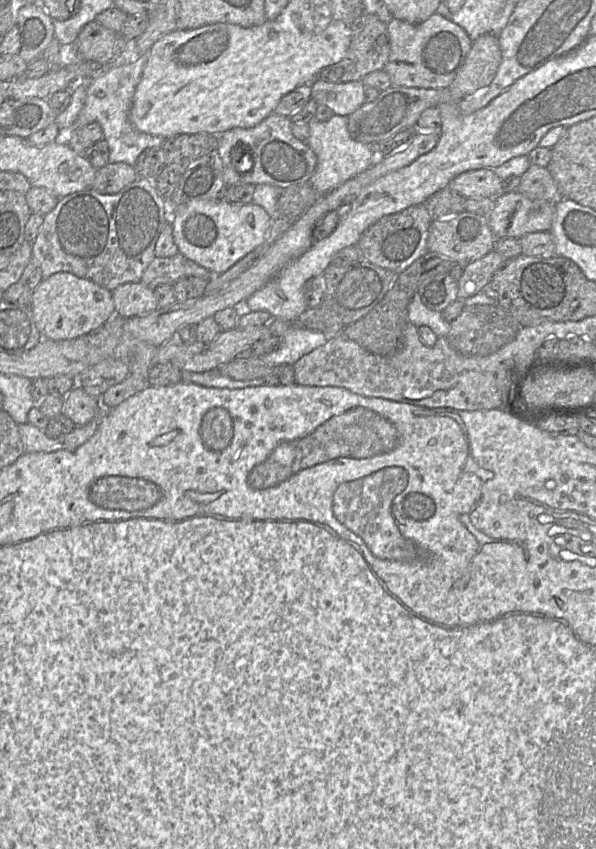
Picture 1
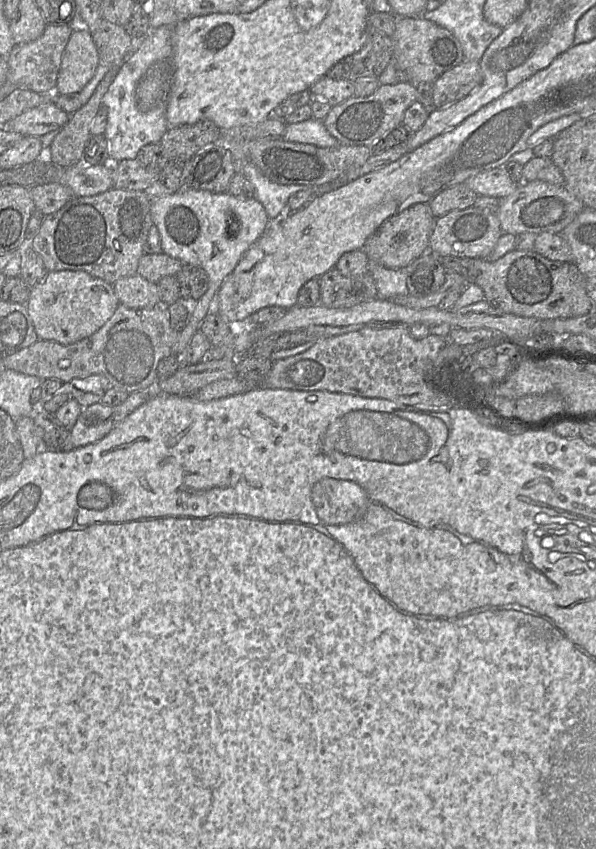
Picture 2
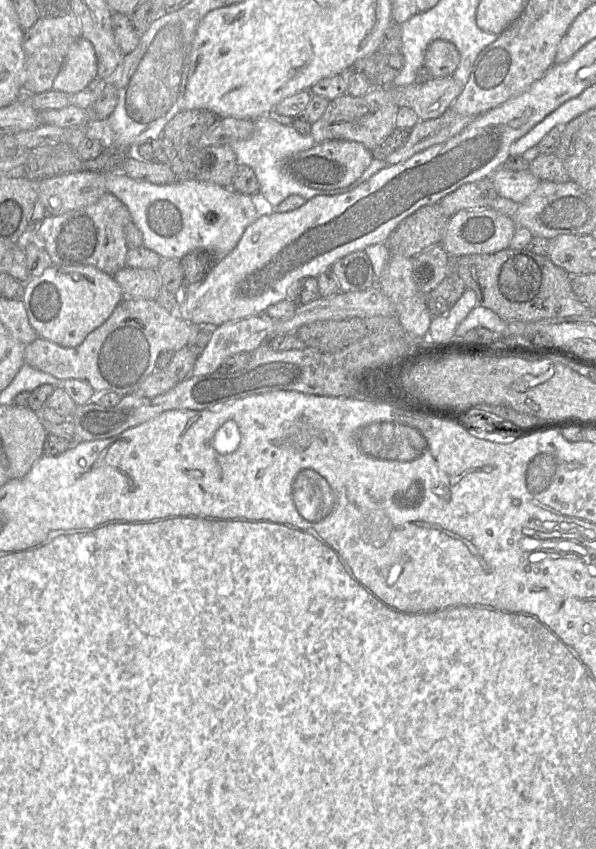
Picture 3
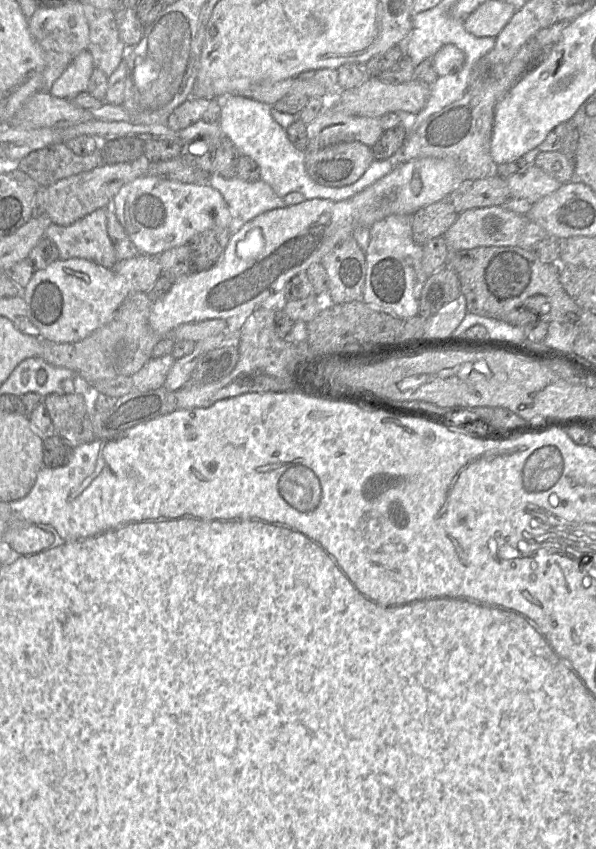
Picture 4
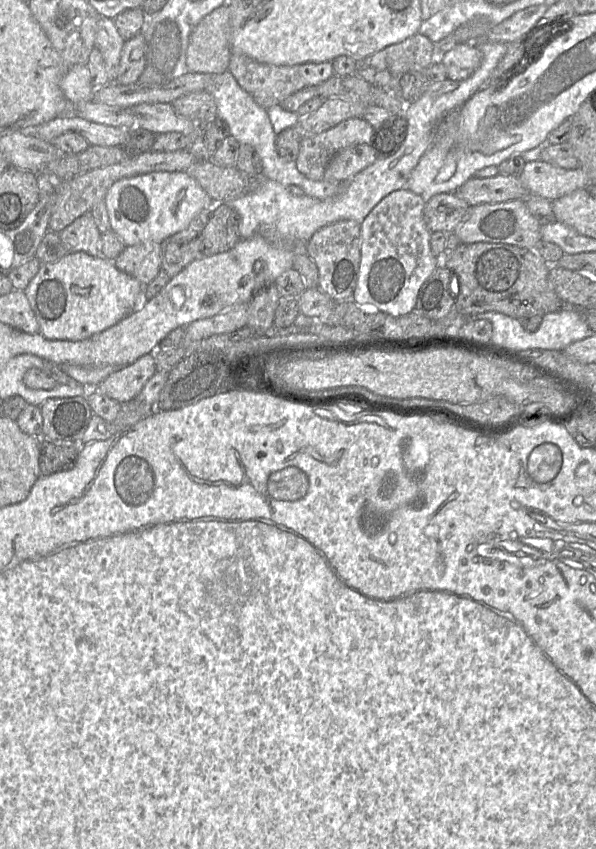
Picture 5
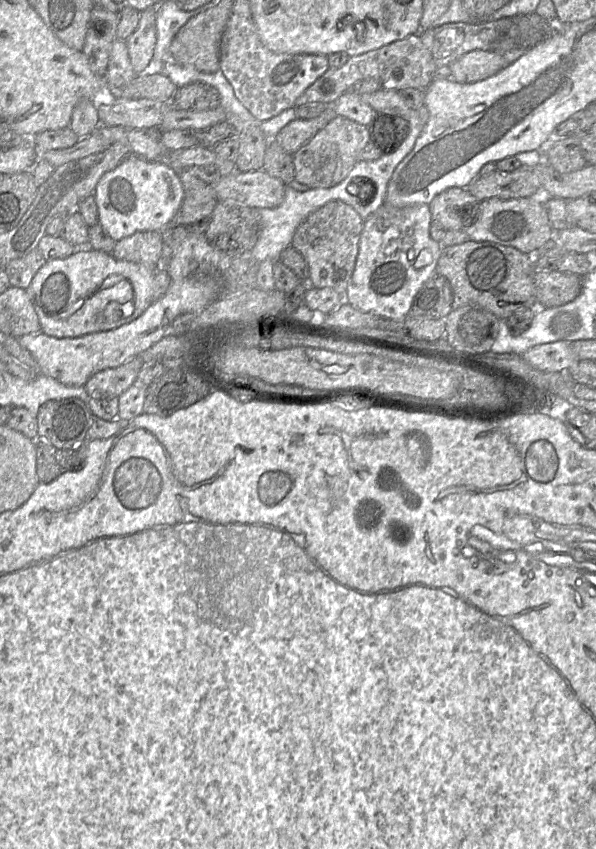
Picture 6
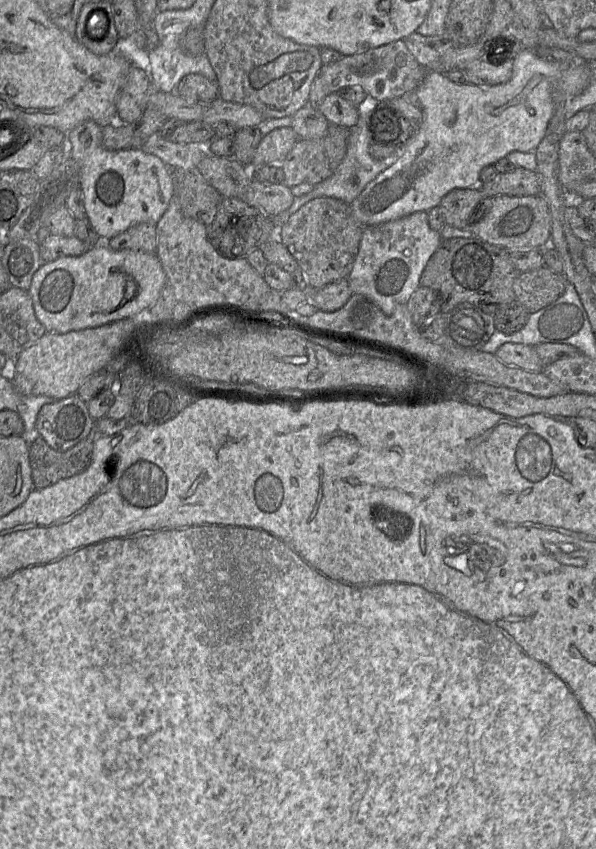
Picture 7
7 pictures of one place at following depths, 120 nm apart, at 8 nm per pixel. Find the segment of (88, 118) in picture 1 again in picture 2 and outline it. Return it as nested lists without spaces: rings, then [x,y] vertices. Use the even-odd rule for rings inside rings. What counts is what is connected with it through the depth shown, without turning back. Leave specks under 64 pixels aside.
[[[164,25],[151,30],[139,49],[128,59],[124,58],[120,71],[102,98],[102,104],[108,108],[104,135],[109,159],[117,162],[135,159],[143,146],[161,143],[170,128],[166,111],[173,83],[172,35],[175,26]]]

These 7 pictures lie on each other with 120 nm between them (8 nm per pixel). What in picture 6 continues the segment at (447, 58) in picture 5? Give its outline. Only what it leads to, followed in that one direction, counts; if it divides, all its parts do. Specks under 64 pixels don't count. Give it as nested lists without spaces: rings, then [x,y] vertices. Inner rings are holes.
[[[473,50],[448,66],[452,71],[452,79],[460,83],[474,83],[487,79],[508,64],[502,53],[491,50]]]

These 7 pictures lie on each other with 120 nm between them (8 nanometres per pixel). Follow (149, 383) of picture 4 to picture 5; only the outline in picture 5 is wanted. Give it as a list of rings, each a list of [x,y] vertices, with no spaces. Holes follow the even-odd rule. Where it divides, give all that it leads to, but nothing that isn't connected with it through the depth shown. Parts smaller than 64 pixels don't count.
[[[148,353],[110,374],[93,389],[119,403],[128,402],[138,396],[145,383],[155,372],[154,354]]]

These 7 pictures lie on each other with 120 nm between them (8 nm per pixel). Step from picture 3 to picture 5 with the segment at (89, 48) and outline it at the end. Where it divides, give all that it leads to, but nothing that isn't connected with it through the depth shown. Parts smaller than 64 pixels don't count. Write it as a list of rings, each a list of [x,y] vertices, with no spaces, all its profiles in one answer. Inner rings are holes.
[[[77,64],[69,68],[60,83],[60,88],[70,104],[92,101],[94,88],[86,64]]]

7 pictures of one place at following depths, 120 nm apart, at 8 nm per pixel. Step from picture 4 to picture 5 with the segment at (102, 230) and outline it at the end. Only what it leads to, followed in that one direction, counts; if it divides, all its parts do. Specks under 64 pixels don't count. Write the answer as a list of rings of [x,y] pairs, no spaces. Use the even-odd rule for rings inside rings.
[[[90,212],[78,217],[58,233],[67,252],[86,252],[101,255],[101,232]]]

